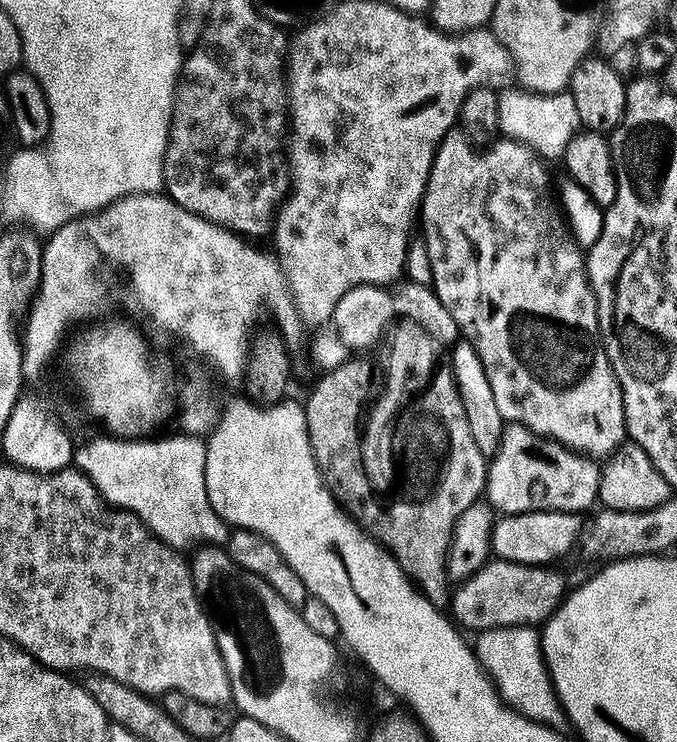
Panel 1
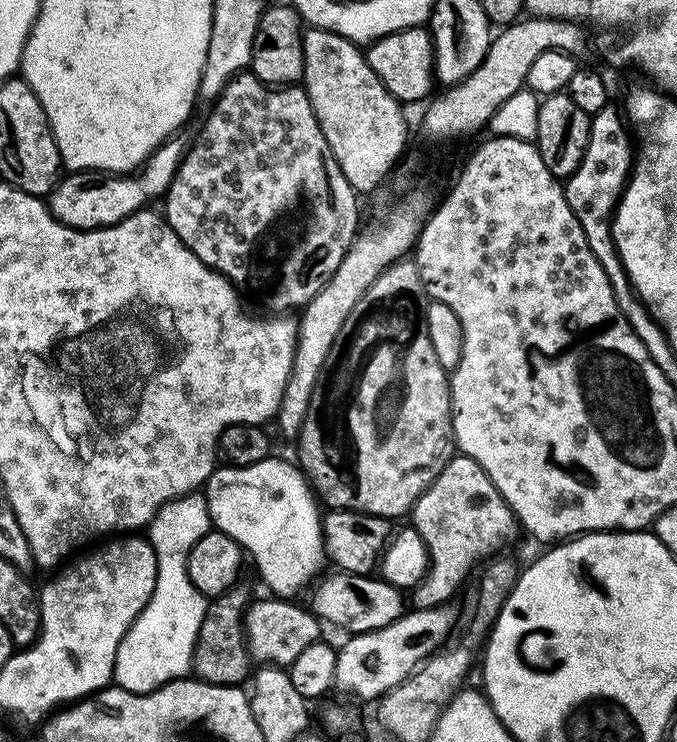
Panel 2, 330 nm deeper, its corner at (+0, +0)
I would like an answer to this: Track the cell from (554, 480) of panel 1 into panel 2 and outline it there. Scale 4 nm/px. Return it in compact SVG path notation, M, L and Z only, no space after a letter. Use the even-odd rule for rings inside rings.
M463 454L453 455L430 487L417 498L410 519L411 527L424 539L430 557L428 575L410 592L411 607L418 610L437 608L451 601L468 571L499 553L503 549L500 547L510 543L518 533L516 515L502 494L498 494L486 470L474 458Z

